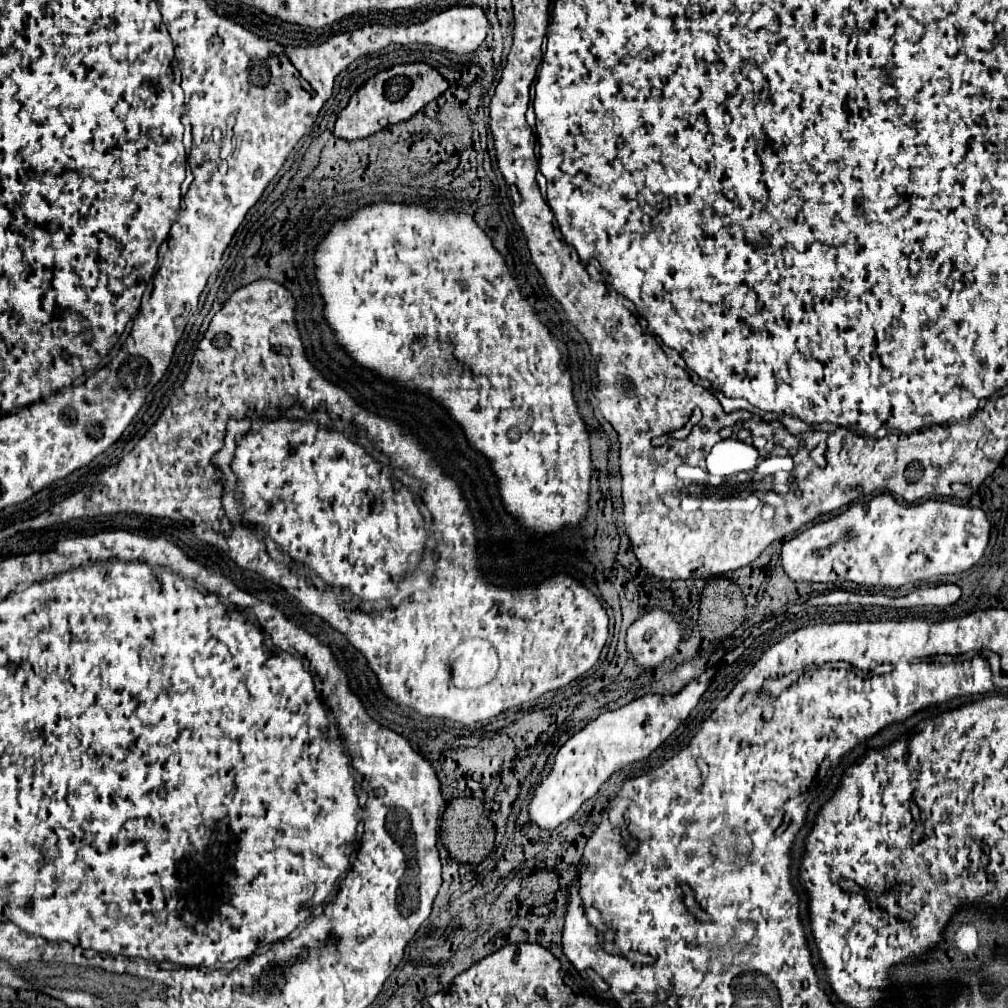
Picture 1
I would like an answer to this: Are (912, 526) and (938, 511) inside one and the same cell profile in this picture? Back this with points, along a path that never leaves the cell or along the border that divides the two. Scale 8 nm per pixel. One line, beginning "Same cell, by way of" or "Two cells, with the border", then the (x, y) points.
Same cell, by way of (925, 515)

